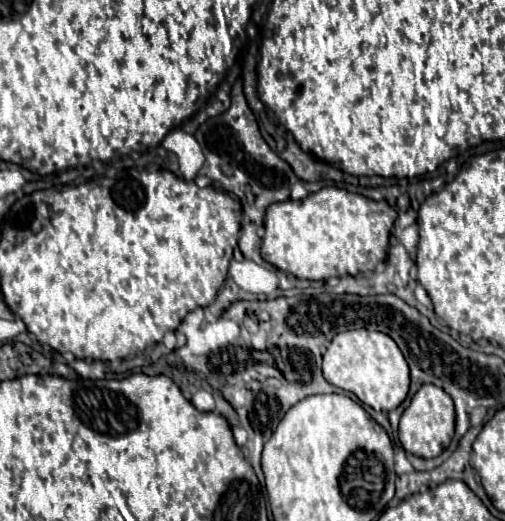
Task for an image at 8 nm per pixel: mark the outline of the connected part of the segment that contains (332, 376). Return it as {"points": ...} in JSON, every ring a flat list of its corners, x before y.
{"points":[[355,329,335,335,323,355,323,375,331,385,357,395,375,411,397,409,409,393,409,367,403,353,389,335,377,331]]}

